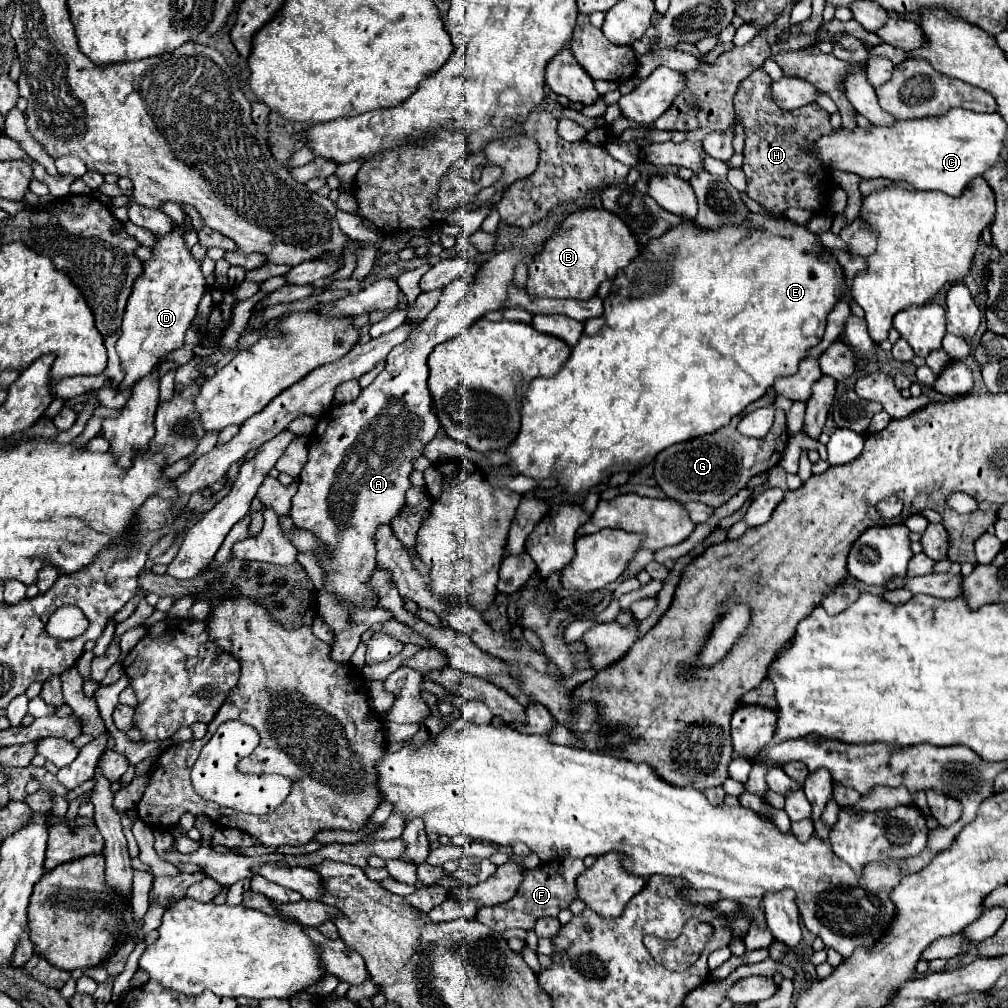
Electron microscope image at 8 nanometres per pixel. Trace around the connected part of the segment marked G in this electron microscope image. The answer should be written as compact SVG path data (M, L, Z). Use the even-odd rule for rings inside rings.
M782 410L776 412L774 426L764 438L742 436L736 430L736 424L740 422L740 418L742 416L734 416L730 426L702 438L674 444L656 456L654 476L658 486L668 494L668 498L676 502L698 500L718 508L720 504L728 502L738 490L742 490L752 476L762 474L780 462L786 440L788 440L784 412Z

